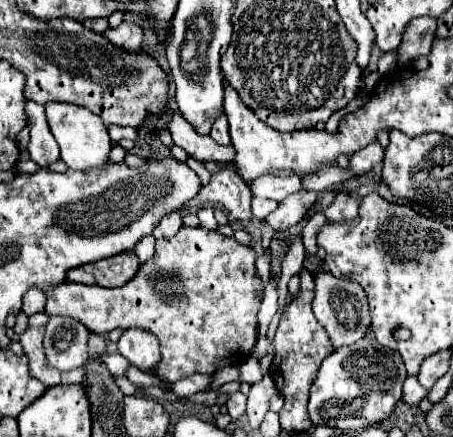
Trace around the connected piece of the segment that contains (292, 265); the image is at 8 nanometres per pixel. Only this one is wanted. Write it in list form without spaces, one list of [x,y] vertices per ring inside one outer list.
[[[296,237],[292,239],[290,243],[290,249],[282,261],[282,273],[280,273],[280,283],[278,283],[278,295],[280,295],[280,301],[278,301],[278,311],[284,313],[288,309],[288,303],[286,303],[286,297],[288,297],[288,283],[290,279],[302,269],[302,263],[304,263],[304,245],[302,245],[302,239]]]

